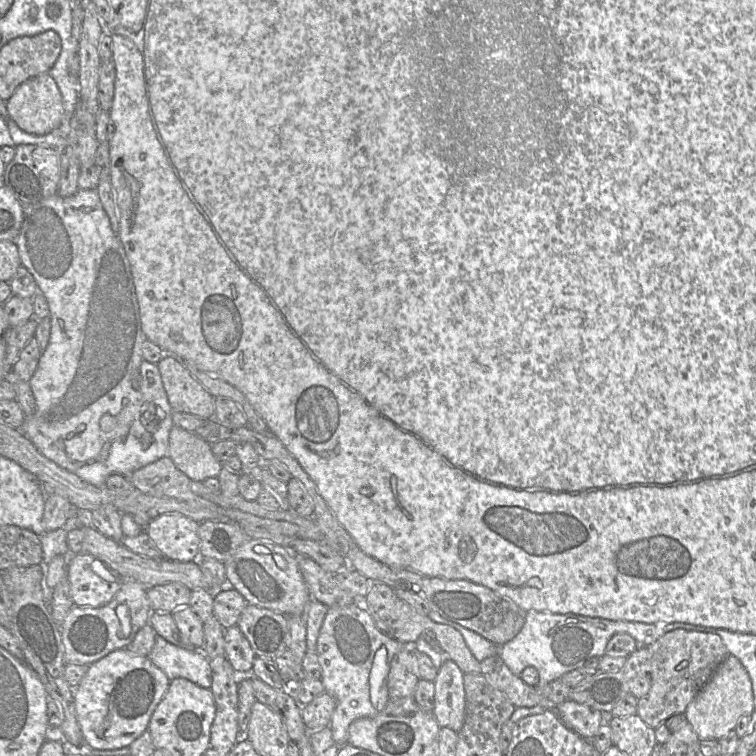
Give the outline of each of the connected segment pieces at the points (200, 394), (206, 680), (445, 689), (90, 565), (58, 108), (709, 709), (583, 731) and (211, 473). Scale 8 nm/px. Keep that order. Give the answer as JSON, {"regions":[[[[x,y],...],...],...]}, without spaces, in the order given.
{"regions":[[[[164,354],[157,363],[170,407],[210,420],[215,413],[215,398],[174,355]]],[[[156,633],[148,658],[169,680],[185,678],[202,688],[211,687],[212,669],[208,659],[199,650],[176,646]]],[[[445,658],[438,670],[435,685],[434,708],[432,710],[440,727],[448,727],[457,733],[466,716],[466,694],[464,673],[458,665]]],[[[85,552],[69,555],[67,579],[74,605],[90,608],[108,604],[123,581],[106,562]]],[[[49,73],[22,83],[6,101],[6,108],[10,120],[34,135],[45,135],[57,128],[64,113],[62,95]]],[[[728,655],[689,703],[684,714],[701,739],[719,740],[734,729],[740,717],[753,713],[754,700],[750,676],[737,657]]],[[[567,699],[556,708],[563,724],[583,739],[592,739],[602,725],[603,712]]],[[[173,426],[169,435],[167,456],[182,473],[200,482],[219,475],[222,463],[213,454],[211,444],[178,426]]]]}

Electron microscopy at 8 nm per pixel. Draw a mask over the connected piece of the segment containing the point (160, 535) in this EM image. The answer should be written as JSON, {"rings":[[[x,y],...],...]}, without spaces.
{"rings":[[[166,513],[152,519],[145,528],[166,559],[190,562],[199,557],[199,523],[180,513]]]}

